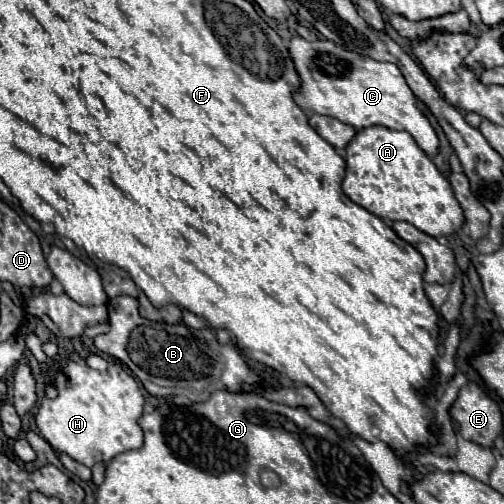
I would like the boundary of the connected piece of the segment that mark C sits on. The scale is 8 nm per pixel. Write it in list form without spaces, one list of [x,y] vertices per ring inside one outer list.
[[[294,36],[288,42],[288,52],[292,54],[292,62],[300,74],[300,88],[294,92],[294,102],[302,110],[334,116],[356,130],[374,124],[386,126],[390,130],[404,130],[428,156],[436,154],[438,136],[428,118],[418,110],[418,100],[414,98],[396,64],[376,62],[330,40],[308,42],[300,36]]]

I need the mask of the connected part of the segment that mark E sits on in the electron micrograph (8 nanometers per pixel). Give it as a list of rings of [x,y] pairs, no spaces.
[[[476,384],[460,388],[458,398],[450,406],[450,418],[458,424],[462,438],[484,448],[492,448],[494,440],[502,432],[502,414],[498,404],[492,402]]]

